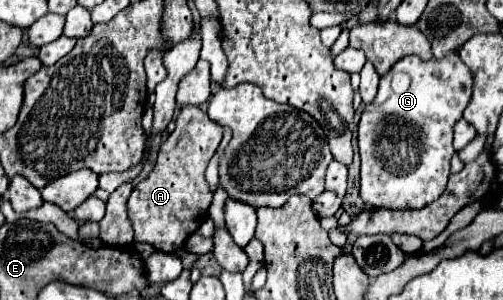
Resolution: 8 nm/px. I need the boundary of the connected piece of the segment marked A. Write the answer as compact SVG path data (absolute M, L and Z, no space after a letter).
M182 107L180 109L180 115L176 119L176 129L162 143L158 161L156 161L152 173L136 185L136 189L132 191L132 195L128 199L128 215L134 223L134 233L136 233L134 241L150 243L160 251L172 253L172 251L180 249L194 231L198 231L198 227L208 217L208 207L212 201L212 193L206 185L204 171L206 171L212 155L216 153L220 141L222 141L222 127L216 125L214 121L210 121L208 115L200 107Z

